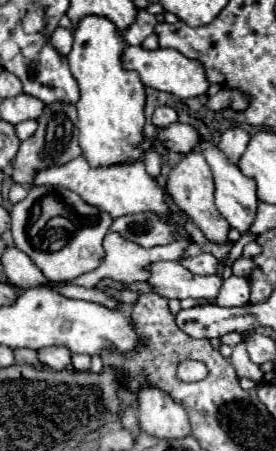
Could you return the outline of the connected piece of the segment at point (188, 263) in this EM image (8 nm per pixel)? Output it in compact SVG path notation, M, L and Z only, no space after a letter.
M198 254L198 256L192 256L192 258L186 258L186 260L180 260L182 266L186 266L192 274L200 274L200 276L206 276L206 274L216 274L218 268L220 268L220 262L212 256L212 254Z

